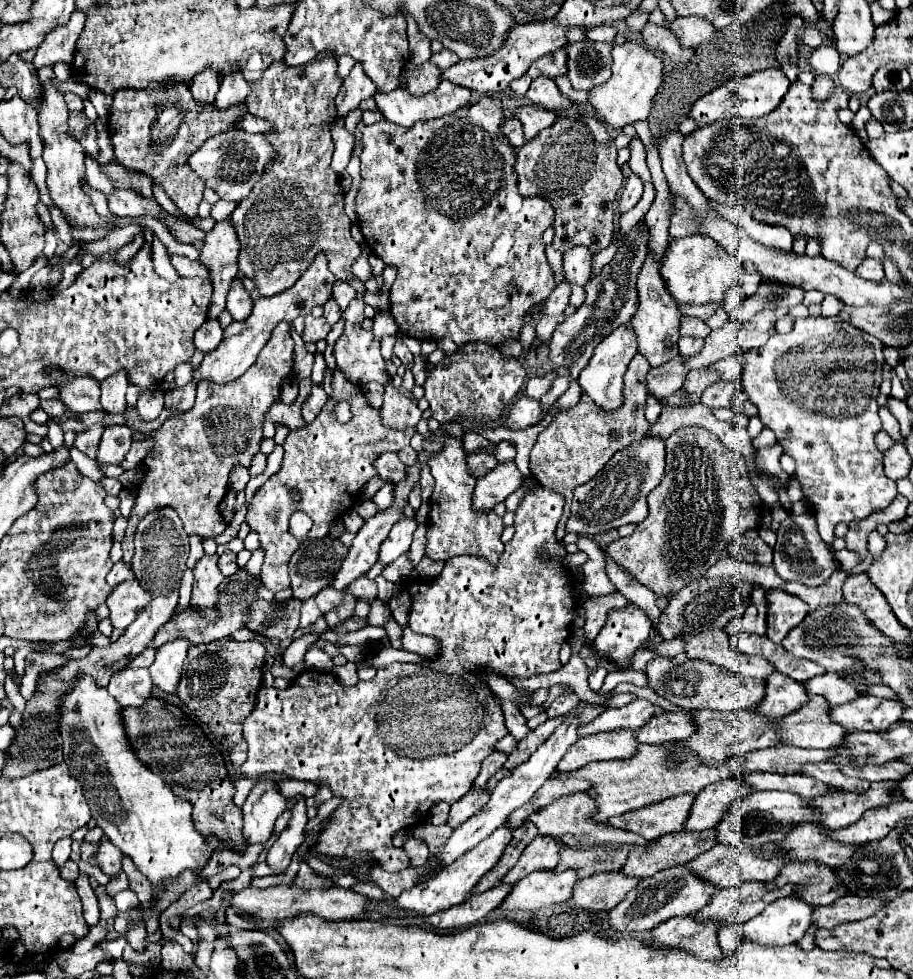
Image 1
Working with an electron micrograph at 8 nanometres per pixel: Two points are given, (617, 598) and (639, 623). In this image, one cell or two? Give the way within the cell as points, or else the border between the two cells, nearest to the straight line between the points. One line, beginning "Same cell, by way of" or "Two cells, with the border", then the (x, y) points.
Two cells, with the border (594, 640), (607, 622), (608, 614), (615, 609), (624, 609), (630, 606), (631, 603)

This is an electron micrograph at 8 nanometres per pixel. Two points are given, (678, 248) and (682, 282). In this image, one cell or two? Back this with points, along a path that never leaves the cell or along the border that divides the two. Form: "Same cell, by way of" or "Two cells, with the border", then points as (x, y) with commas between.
Same cell, by way of (679, 265)

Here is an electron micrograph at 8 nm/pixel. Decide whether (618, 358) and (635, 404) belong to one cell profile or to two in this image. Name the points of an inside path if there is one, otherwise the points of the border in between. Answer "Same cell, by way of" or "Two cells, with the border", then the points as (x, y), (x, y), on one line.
Two cells, with the border (591, 398), (592, 402), (596, 403), (596, 406), (605, 411), (614, 411), (622, 407), (624, 376), (629, 363), (631, 363), (633, 357), (638, 352)

